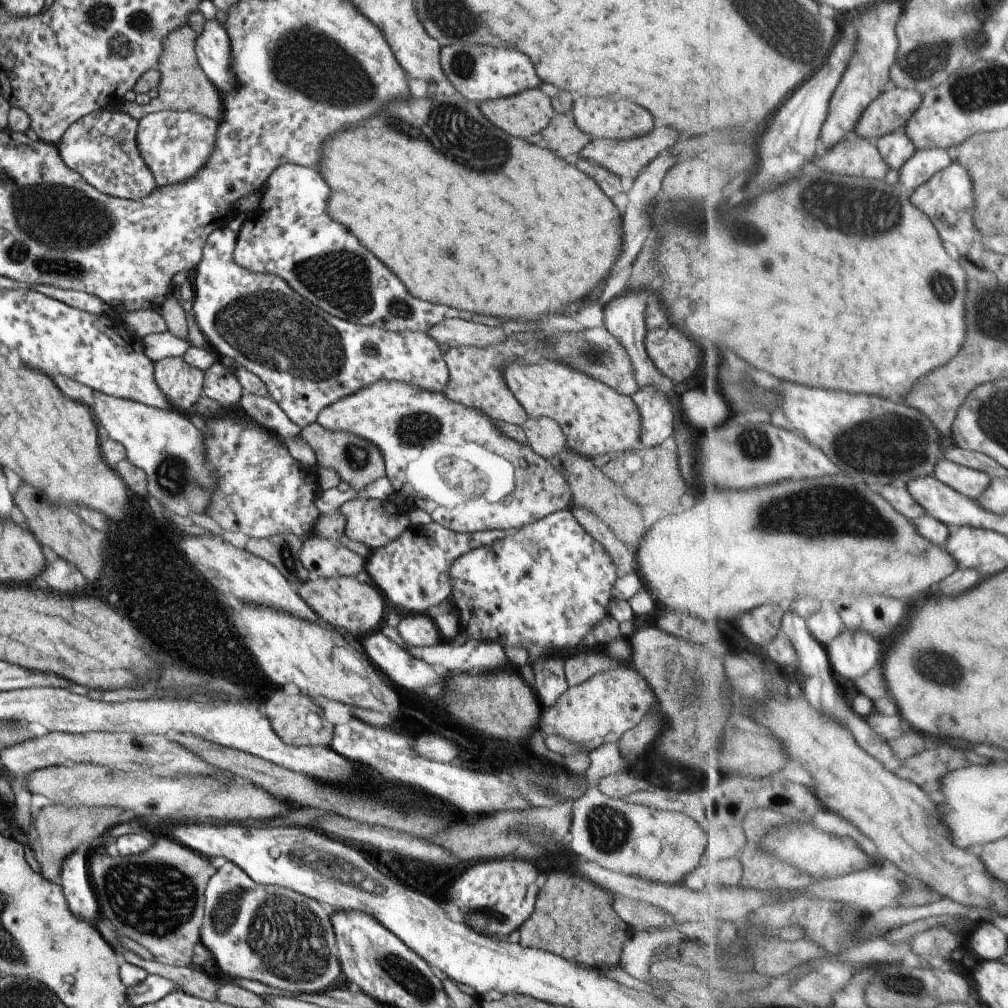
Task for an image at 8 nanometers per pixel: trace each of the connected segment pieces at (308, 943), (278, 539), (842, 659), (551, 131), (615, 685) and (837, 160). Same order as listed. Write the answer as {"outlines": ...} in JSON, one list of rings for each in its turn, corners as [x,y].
{"outlines":[[[[227,861],[207,882],[203,910],[198,940],[227,976],[257,980],[284,993],[321,993],[340,973],[329,910],[312,899],[282,887],[257,885]]],[[[277,534],[264,538],[247,538],[244,550],[256,558],[269,562],[283,574],[293,588],[301,587],[308,574],[300,564],[298,551],[302,542],[293,534]]],[[[839,630],[835,640],[827,647],[833,668],[849,680],[857,680],[879,666],[883,654],[881,648],[883,646],[871,636],[855,632],[845,632],[839,636]]],[[[570,111],[554,113],[547,126],[540,130],[544,148],[551,150],[557,157],[572,160],[576,152],[583,150],[589,144],[591,136],[581,132],[573,122]]],[[[620,665],[568,687],[549,709],[540,710],[538,730],[544,738],[559,735],[568,742],[577,742],[587,747],[591,752],[617,741],[641,720],[655,701],[651,687],[631,665]]],[[[857,133],[849,135],[841,145],[826,150],[816,161],[825,171],[868,180],[883,181],[893,169],[881,155],[875,141]]]]}

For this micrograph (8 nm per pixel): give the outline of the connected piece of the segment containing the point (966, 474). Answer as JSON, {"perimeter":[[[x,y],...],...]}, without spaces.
{"perimeter":[[[943,458],[936,466],[935,477],[956,492],[975,501],[982,498],[992,481],[985,472],[959,466]]]}

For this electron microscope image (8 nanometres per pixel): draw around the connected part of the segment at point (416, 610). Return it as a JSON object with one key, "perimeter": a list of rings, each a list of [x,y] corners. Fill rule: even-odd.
{"perimeter":[[[435,522],[424,526],[409,526],[395,541],[371,550],[370,556],[364,560],[364,570],[379,588],[388,606],[403,608],[411,614],[426,615],[431,606],[439,605],[441,601],[448,603],[448,569],[455,558],[513,534],[514,530],[455,533]]]}

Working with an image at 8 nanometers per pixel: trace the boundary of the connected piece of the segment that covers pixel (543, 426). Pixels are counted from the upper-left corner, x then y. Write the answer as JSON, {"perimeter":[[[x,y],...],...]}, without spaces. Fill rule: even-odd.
{"perimeter":[[[528,417],[520,427],[533,453],[552,460],[566,445],[561,428],[549,418]]]}

